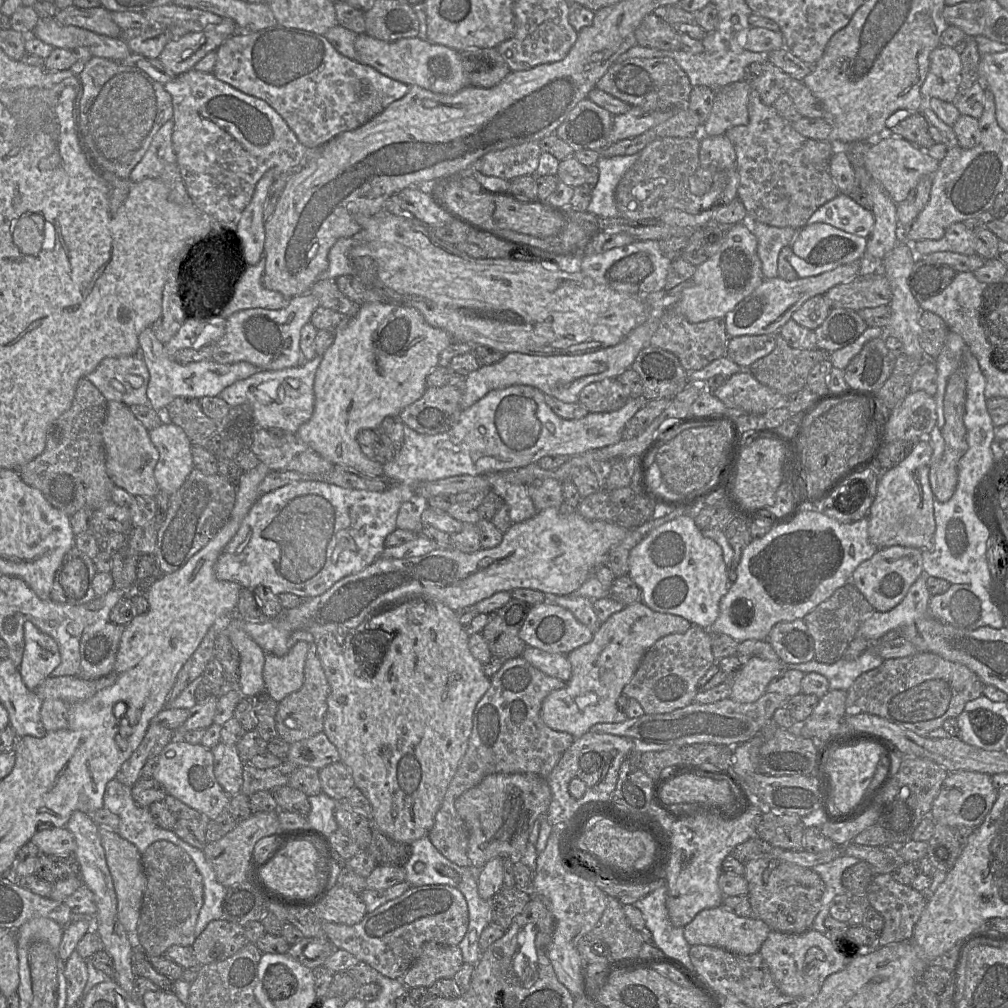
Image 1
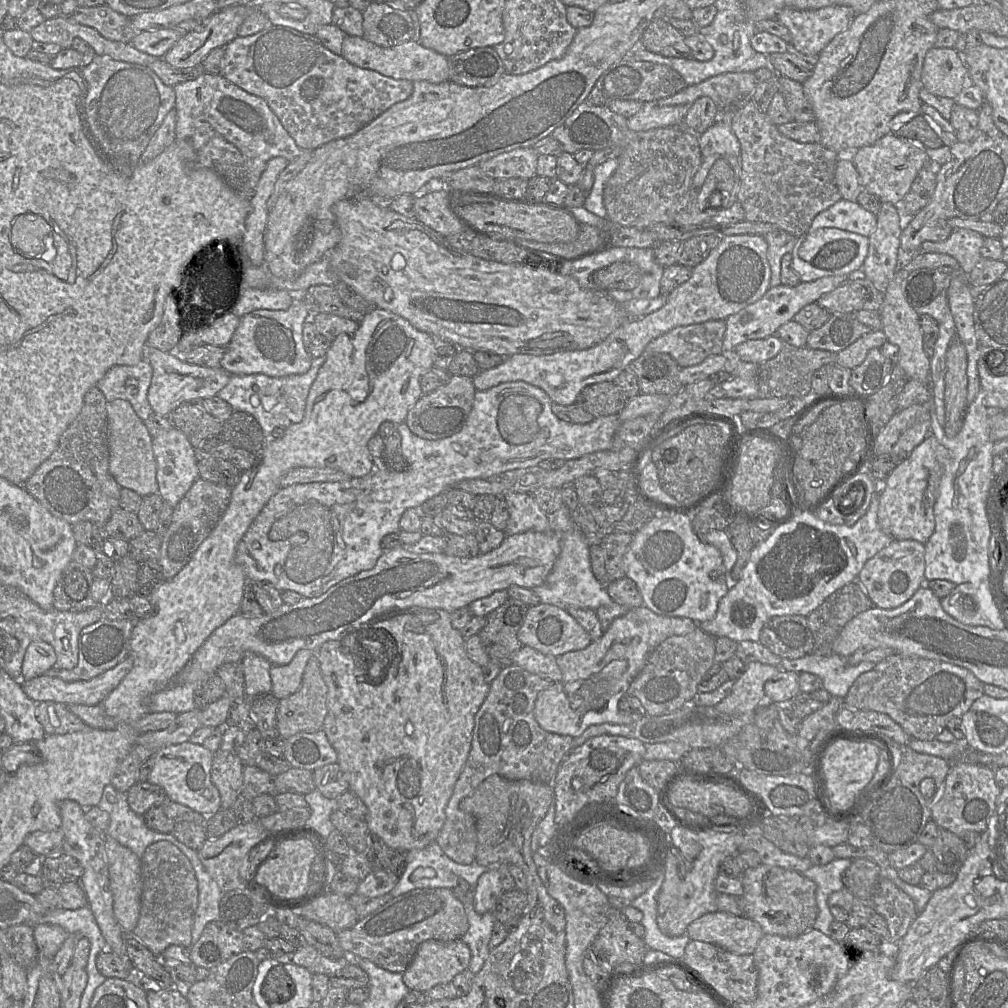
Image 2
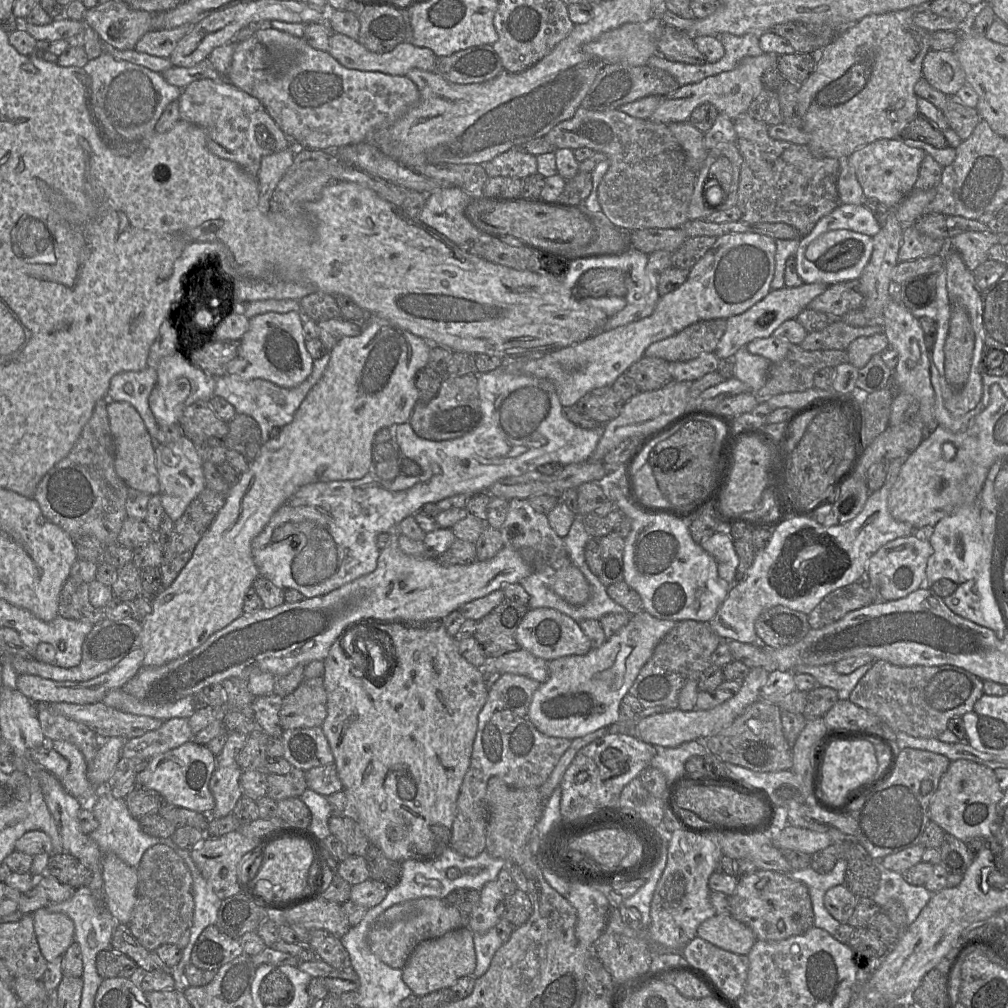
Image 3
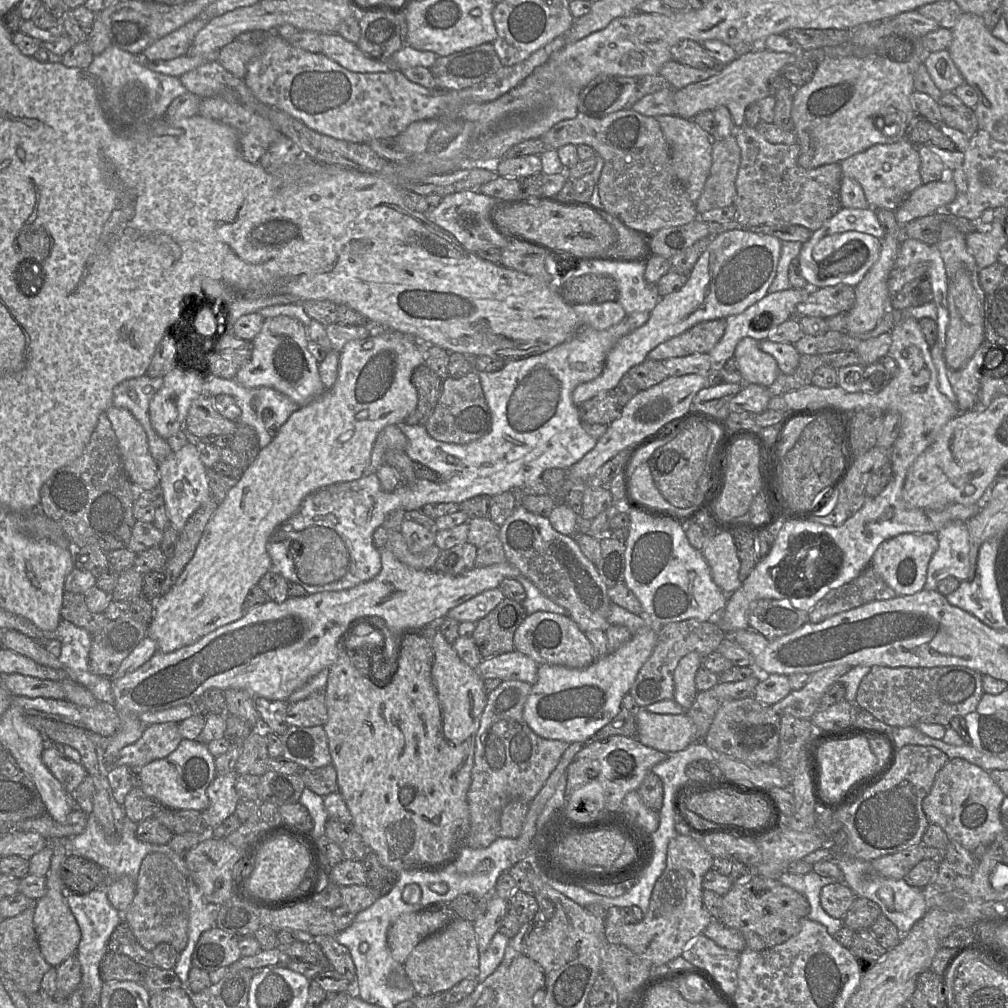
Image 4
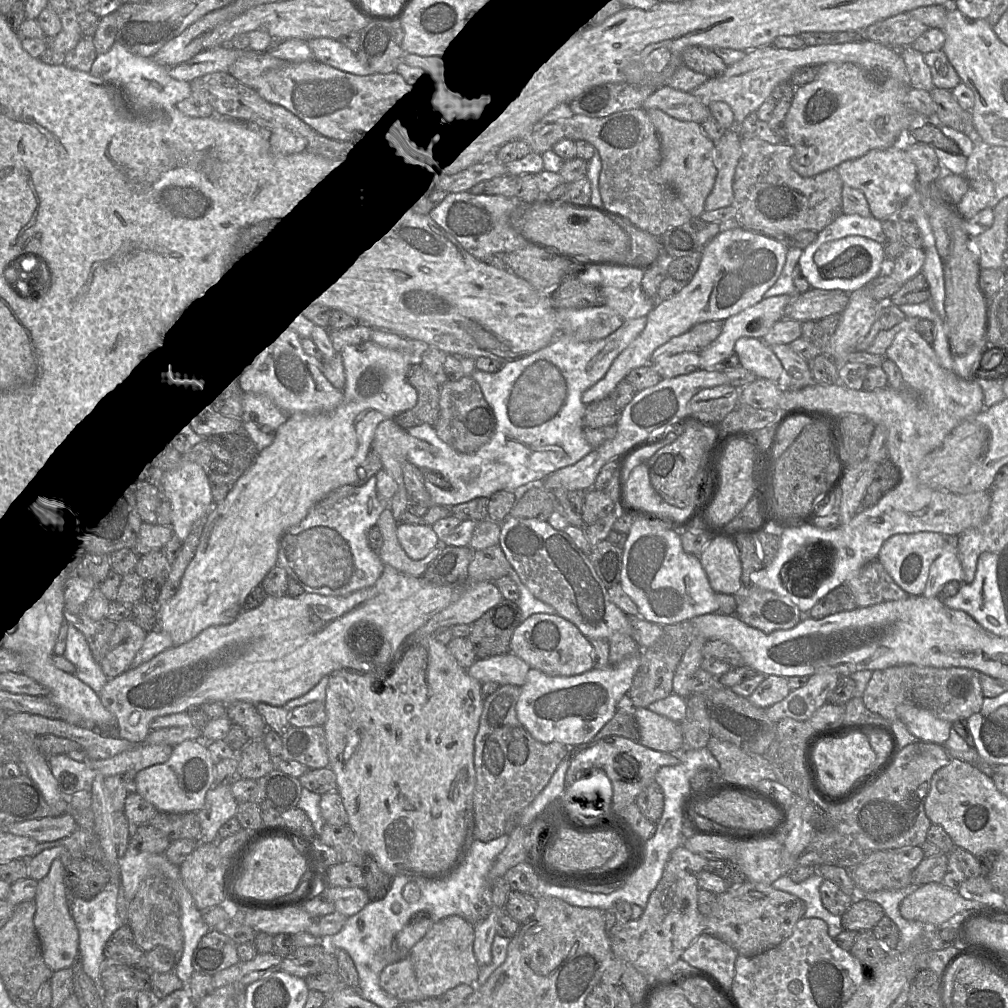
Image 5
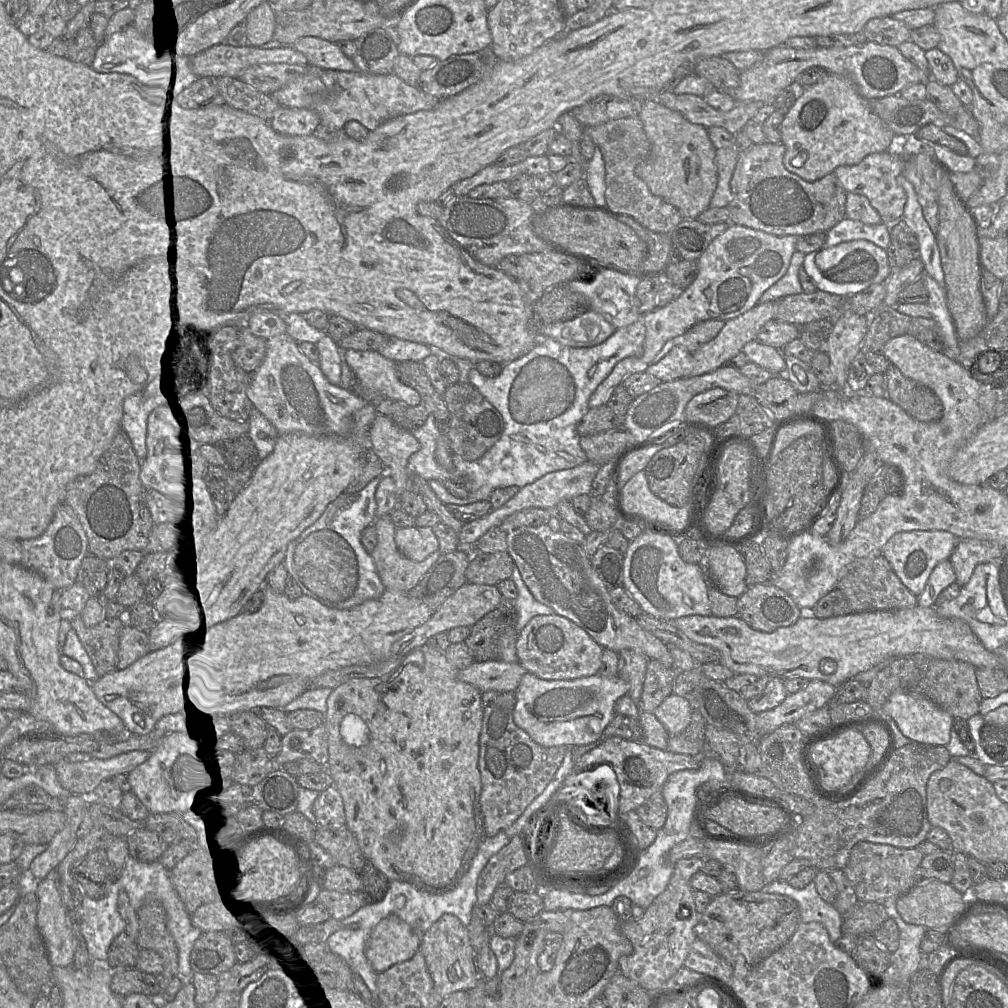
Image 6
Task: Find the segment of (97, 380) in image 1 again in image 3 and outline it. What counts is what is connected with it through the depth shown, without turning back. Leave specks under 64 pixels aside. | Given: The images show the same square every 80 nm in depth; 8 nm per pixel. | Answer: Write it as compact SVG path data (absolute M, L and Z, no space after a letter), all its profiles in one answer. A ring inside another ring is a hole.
M146 367L141 371L125 371L114 375L109 384L106 397L109 401L125 401L130 403L143 419L145 426L153 440L154 448L159 443L157 442L157 434L159 425L149 406L149 396L157 382L157 371L154 368Z

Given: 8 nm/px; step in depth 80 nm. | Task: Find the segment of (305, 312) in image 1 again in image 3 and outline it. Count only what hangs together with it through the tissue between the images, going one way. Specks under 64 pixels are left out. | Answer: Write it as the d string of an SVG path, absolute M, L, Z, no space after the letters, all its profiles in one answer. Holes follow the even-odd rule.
M296 311L266 312L250 319L249 328L238 342L237 357L227 368L227 374L244 380L264 379L283 388L301 384L312 372L313 361L306 348L303 317Z

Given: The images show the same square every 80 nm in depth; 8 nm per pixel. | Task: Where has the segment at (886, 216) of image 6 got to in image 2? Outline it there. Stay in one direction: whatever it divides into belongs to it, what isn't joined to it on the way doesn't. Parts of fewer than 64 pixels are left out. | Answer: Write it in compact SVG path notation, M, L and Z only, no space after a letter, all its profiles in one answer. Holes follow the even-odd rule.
M886 135L875 143L863 146L851 153L861 188L876 196L882 203L899 205L916 179L919 171L930 161L923 150L892 135Z

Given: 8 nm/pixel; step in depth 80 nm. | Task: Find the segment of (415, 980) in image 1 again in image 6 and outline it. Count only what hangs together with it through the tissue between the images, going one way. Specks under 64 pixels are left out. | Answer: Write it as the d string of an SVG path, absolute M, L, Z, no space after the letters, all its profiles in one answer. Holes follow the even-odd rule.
M453 914L442 915L421 935L419 949L426 961L435 990L443 998L456 991L470 991L478 982L475 951L470 943L468 929Z

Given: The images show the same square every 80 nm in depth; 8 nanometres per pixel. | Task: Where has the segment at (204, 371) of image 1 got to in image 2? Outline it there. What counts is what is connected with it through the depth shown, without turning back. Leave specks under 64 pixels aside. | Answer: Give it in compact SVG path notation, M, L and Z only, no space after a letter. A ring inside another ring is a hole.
M145 344L145 359L151 364L153 375L148 390L148 401L153 411L164 417L182 402L203 400L216 396L229 382L231 374L220 368L193 365L175 352L163 352Z

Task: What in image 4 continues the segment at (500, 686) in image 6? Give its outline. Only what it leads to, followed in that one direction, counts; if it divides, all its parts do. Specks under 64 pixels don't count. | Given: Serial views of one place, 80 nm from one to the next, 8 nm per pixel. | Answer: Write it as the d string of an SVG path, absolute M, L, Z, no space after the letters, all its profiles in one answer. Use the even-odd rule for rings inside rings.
M514 650L483 659L475 671L482 679L519 680L534 685L537 682L538 667L539 665L532 658Z

